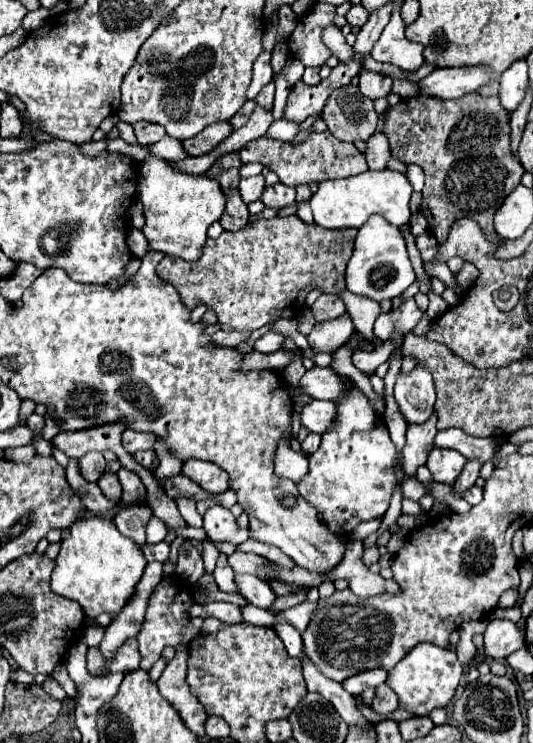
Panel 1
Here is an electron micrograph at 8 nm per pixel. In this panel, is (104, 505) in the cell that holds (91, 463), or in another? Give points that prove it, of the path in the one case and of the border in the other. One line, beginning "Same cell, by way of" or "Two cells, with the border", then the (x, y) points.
Two cells, with the border (78, 459), (78, 468), (80, 474), (86, 480), (88, 480), (88, 482), (97, 483)

